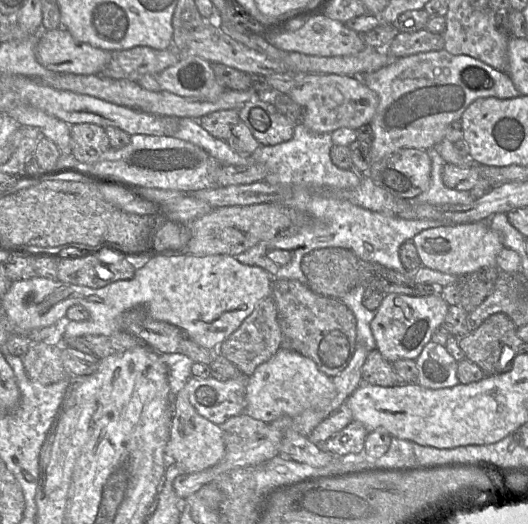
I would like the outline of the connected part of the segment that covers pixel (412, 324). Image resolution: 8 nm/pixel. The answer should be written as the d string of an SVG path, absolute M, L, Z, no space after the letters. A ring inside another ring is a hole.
M390 293L384 295L381 305L370 327L376 341L377 350L391 364L400 359L416 360L425 345L431 341L433 332L443 324L449 305L440 295L413 297L404 294ZM398 297L407 304L412 311L412 317L407 319L403 310L395 303Z

